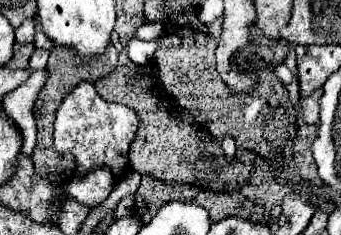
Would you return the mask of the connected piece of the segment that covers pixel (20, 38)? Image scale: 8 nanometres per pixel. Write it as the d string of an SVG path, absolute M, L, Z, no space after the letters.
M24 20L22 26L16 30L16 42L20 42L20 44L32 42L34 40L34 32L36 32L34 20Z

